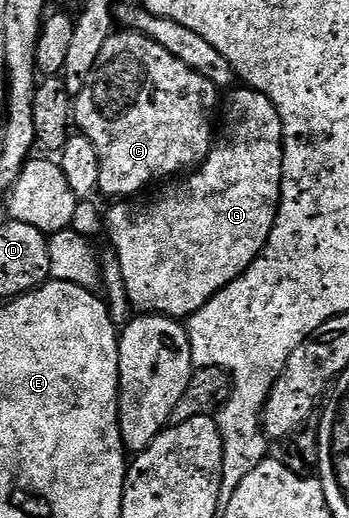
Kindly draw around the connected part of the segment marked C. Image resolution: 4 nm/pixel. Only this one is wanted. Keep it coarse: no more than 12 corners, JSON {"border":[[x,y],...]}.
{"border":[[113,33],[73,103],[99,191],[130,200],[213,146],[220,88]]}

